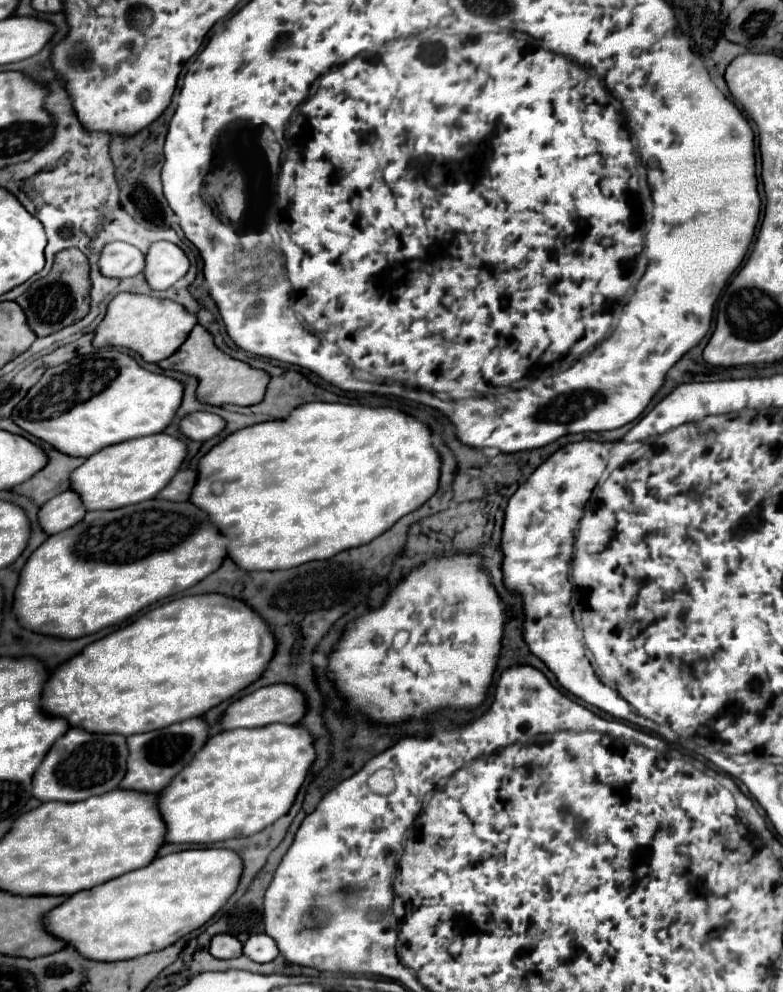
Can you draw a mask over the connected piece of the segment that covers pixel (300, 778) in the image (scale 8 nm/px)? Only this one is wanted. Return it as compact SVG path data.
M274 723L256 729L222 731L210 737L194 759L158 793L158 811L166 825L164 843L210 845L234 837L248 837L266 829L292 807L314 759L312 737L304 727Z

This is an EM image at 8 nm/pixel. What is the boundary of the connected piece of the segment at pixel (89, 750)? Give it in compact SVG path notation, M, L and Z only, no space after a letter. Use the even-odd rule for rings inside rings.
M68 729L50 747L42 765L36 769L32 779L32 795L38 801L76 803L116 789L122 775L126 775L126 737Z

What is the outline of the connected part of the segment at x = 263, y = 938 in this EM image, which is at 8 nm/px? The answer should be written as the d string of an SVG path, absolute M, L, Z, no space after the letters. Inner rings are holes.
M258 933L258 935L252 935L244 943L244 953L256 963L268 963L268 961L276 959L280 951L272 937L268 937L266 933Z

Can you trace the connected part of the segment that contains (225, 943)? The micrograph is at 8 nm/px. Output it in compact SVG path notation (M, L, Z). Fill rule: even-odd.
M228 933L214 935L210 941L210 953L218 959L234 959L242 955L242 943Z

